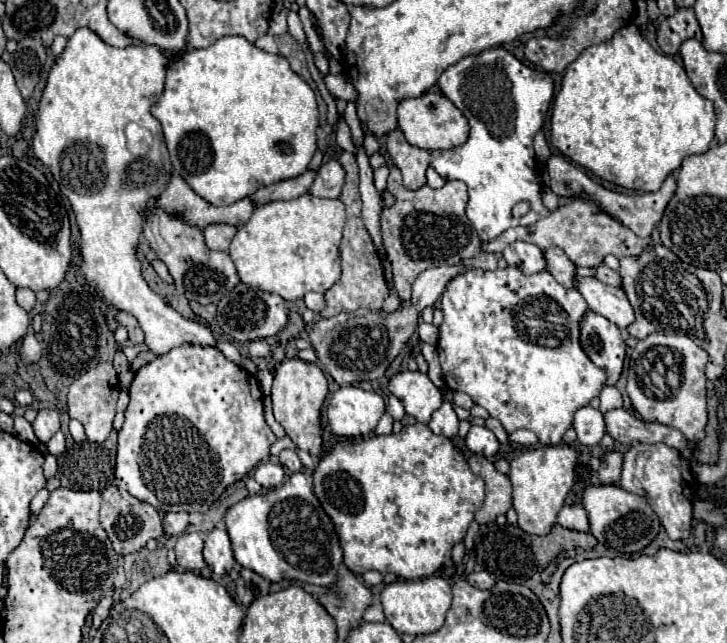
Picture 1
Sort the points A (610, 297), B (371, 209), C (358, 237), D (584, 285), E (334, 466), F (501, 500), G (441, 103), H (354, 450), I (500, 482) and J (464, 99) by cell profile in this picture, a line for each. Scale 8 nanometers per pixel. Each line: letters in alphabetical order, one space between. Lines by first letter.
A D
B
C
E H
F I
G
J

